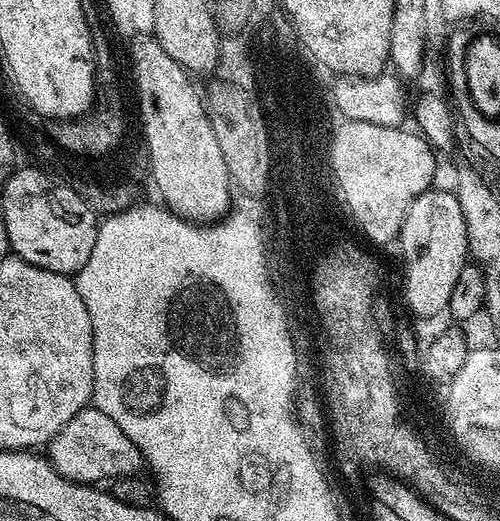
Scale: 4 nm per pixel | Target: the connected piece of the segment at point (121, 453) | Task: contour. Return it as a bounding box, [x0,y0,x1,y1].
[47,405,145,485]

